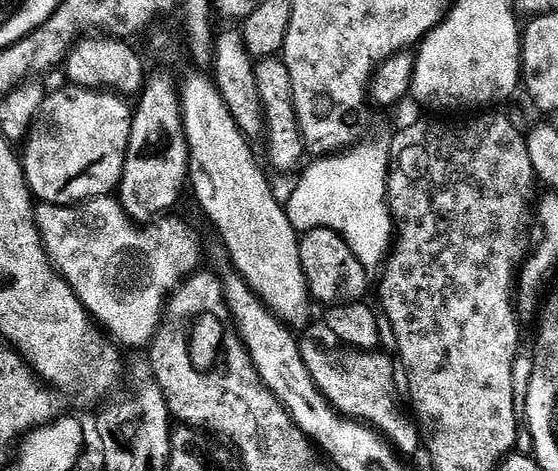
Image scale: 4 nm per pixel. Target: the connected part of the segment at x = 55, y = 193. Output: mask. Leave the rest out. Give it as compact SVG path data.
M72 85L70 87L70 89L71 90L63 90L60 92L60 94L53 95L52 98L50 95L49 101L46 103L46 106L45 106L45 114L46 114L46 110L47 110L47 119L44 120L43 126L37 127L36 130L32 132L31 139L29 139L27 142L27 151L25 151L25 152L22 151L22 154L21 154L21 161L23 163L23 172L24 172L24 174L27 175L27 185L31 187L32 195L34 195L34 197L36 199L38 199L38 201L40 203L43 203L43 204L46 204L49 206L73 206L76 204L82 204L85 202L89 202L89 201L91 201L92 198L102 198L104 196L110 195L112 192L118 191L119 184L123 180L123 172L124 172L124 170L127 169L127 160L129 157L129 151L127 151L127 149L130 148L131 142L132 142L132 146L133 146L133 126L132 126L132 130L131 130L131 110L129 107L126 106L125 103L123 103L126 101L124 101L124 99L122 97L120 97L120 95L118 95L114 92L104 92L101 90L89 90L82 86L76 86L76 85Z

